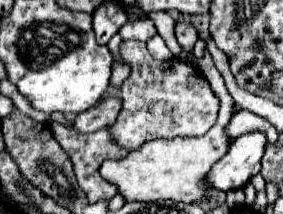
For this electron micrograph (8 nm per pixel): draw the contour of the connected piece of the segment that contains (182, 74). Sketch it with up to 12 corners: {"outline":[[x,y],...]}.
{"outline":[[121,42],[131,74],[109,134],[125,150],[203,136],[219,98],[191,64]]}

